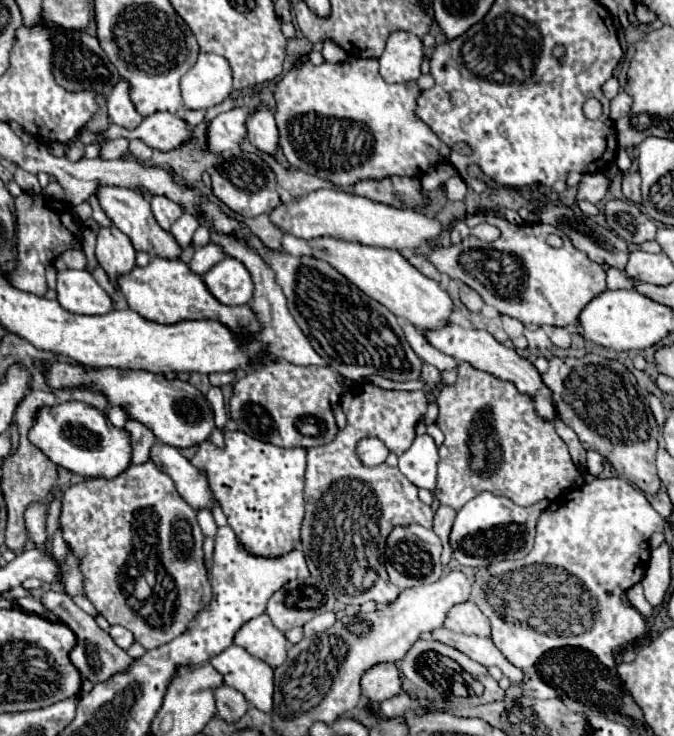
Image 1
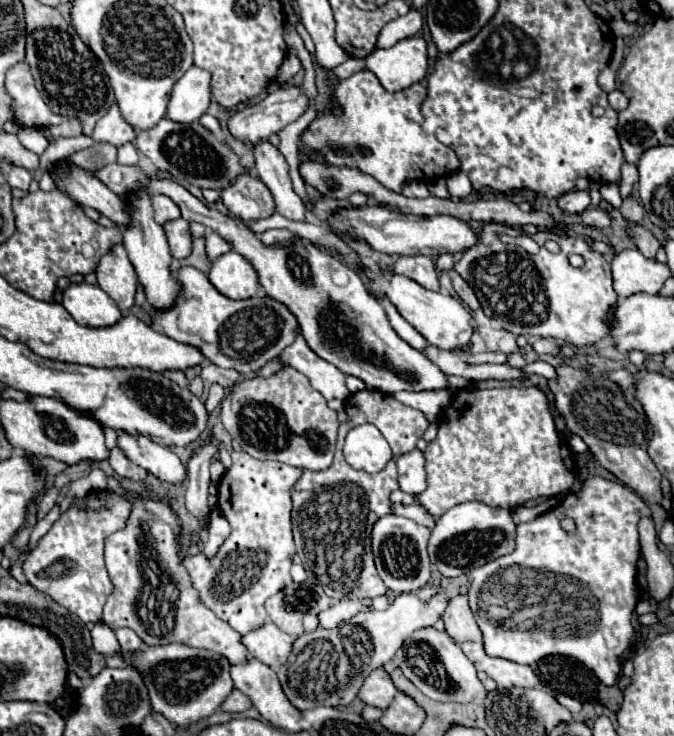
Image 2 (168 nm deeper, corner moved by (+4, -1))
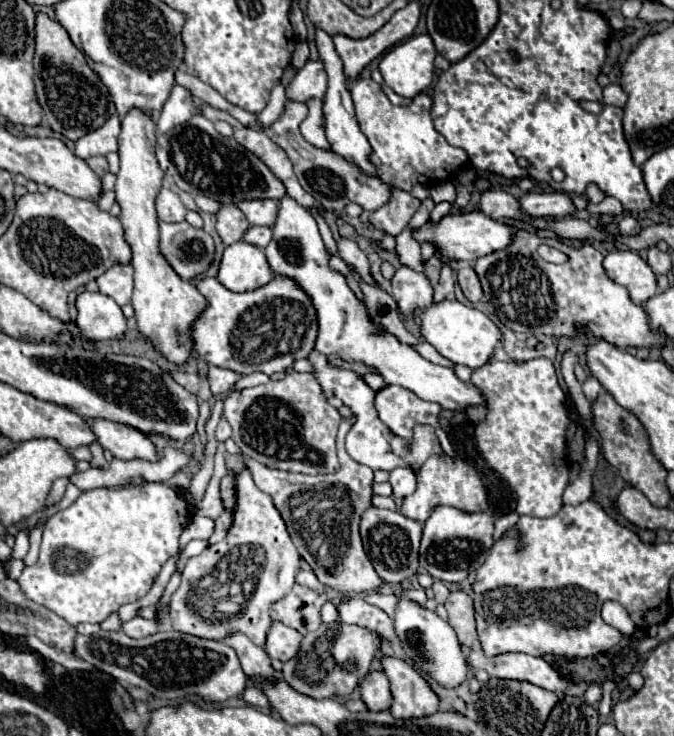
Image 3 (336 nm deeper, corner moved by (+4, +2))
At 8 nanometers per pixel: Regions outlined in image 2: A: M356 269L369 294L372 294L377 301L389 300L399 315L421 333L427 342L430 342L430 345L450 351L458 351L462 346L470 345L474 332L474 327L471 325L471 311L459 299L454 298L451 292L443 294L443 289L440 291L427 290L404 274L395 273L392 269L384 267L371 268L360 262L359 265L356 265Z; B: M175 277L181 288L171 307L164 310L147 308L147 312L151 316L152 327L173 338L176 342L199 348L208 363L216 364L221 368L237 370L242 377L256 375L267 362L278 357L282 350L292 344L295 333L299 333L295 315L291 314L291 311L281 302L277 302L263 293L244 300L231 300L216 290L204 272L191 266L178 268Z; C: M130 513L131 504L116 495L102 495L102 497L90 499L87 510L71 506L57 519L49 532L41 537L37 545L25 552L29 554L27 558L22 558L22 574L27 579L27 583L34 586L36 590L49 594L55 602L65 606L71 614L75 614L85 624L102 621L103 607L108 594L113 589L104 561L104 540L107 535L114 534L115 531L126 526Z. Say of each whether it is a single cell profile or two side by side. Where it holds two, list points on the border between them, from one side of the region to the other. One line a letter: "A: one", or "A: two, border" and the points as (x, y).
A: one
B: one
C: one

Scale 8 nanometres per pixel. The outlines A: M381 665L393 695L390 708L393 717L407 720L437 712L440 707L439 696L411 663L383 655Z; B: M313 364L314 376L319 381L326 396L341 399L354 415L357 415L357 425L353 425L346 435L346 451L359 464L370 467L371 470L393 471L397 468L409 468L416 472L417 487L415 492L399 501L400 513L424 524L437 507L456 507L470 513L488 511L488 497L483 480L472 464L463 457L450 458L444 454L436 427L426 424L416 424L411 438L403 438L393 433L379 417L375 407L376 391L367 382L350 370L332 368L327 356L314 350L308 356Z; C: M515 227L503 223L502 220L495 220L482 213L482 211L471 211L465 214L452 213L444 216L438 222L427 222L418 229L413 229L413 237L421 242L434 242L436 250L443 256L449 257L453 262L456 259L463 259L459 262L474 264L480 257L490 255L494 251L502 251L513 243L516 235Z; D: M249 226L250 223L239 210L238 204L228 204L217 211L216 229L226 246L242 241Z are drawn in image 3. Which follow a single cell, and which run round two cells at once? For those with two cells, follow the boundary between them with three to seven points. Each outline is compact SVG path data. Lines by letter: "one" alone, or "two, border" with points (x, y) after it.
A: one
B: two, border (443, 454), (432, 455), (416, 472)
C: one
D: one

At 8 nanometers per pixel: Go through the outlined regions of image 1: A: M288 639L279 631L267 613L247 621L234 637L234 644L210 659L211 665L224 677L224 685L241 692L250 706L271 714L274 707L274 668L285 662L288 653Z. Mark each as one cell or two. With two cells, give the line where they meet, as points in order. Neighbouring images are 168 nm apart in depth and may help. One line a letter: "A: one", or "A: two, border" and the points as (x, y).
A: two, border (234, 644), (242, 646), (273, 668)

